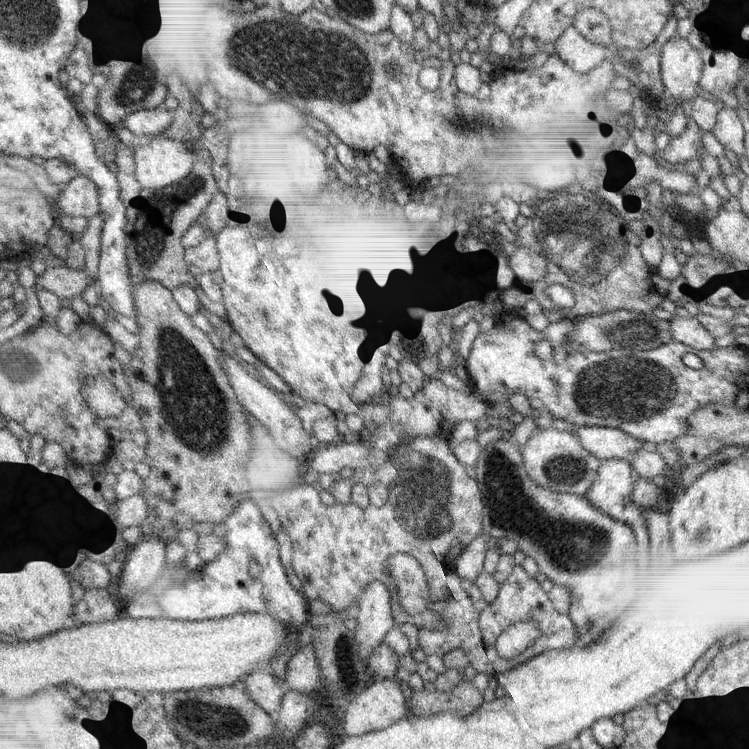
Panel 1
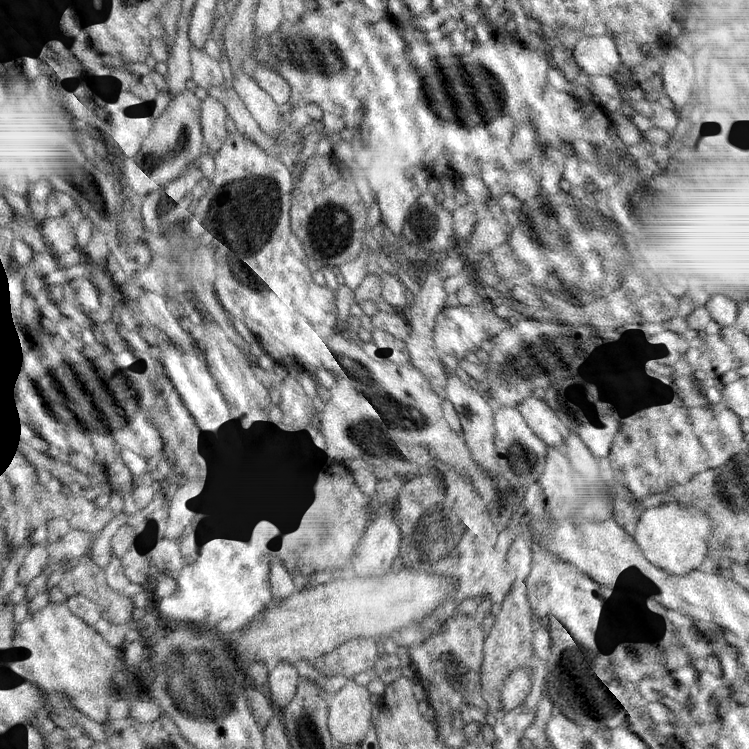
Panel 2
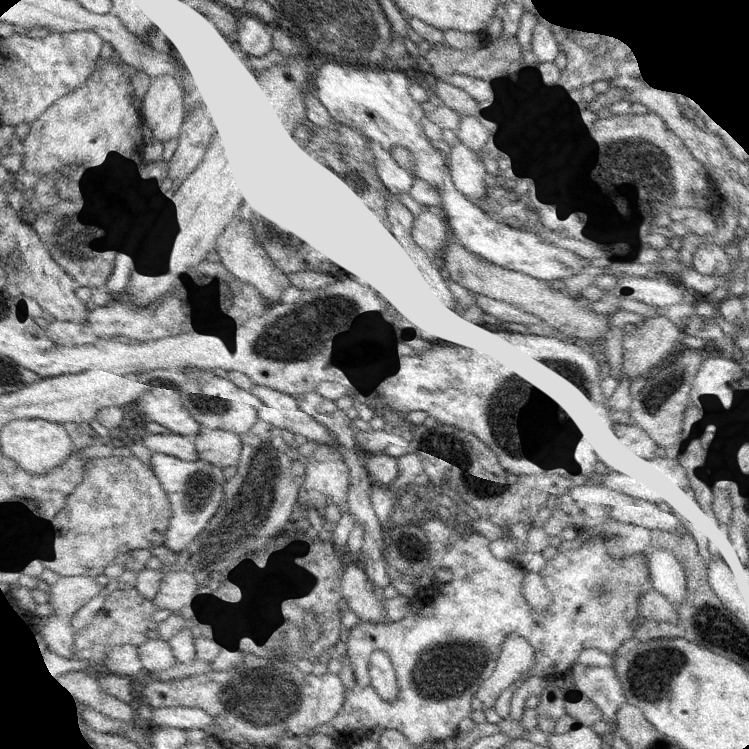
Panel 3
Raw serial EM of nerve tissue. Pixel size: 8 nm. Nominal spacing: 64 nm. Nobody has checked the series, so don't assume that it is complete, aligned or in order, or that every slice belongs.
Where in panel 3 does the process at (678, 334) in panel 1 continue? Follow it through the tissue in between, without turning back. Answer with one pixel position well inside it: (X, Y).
(177, 588)

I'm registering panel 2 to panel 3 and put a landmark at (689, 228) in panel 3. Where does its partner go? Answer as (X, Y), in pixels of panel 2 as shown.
(77, 330)

